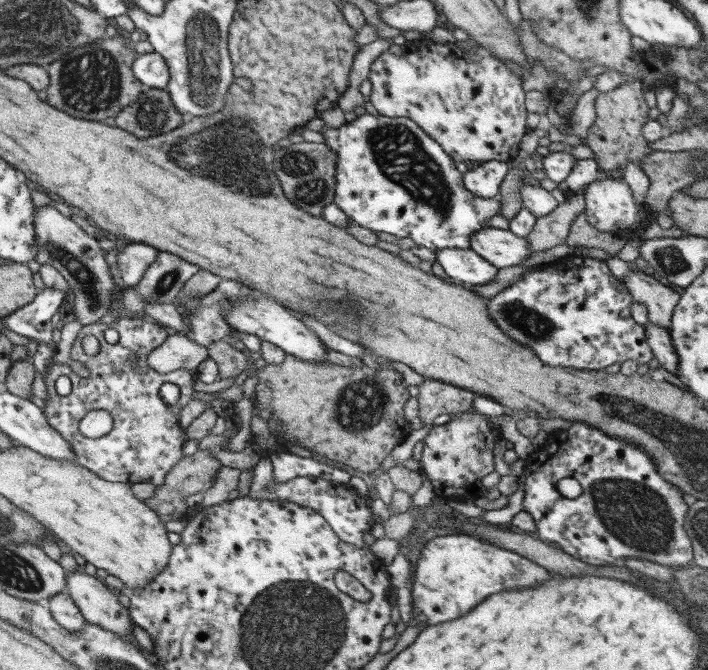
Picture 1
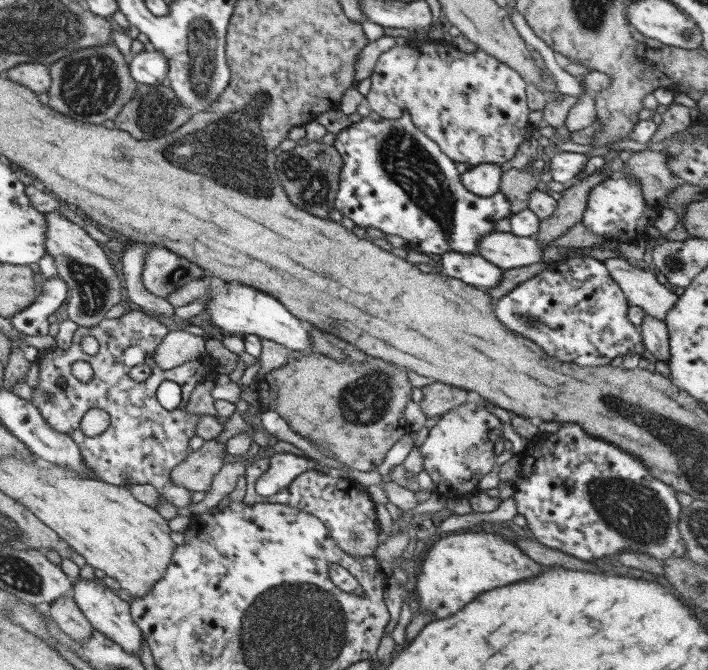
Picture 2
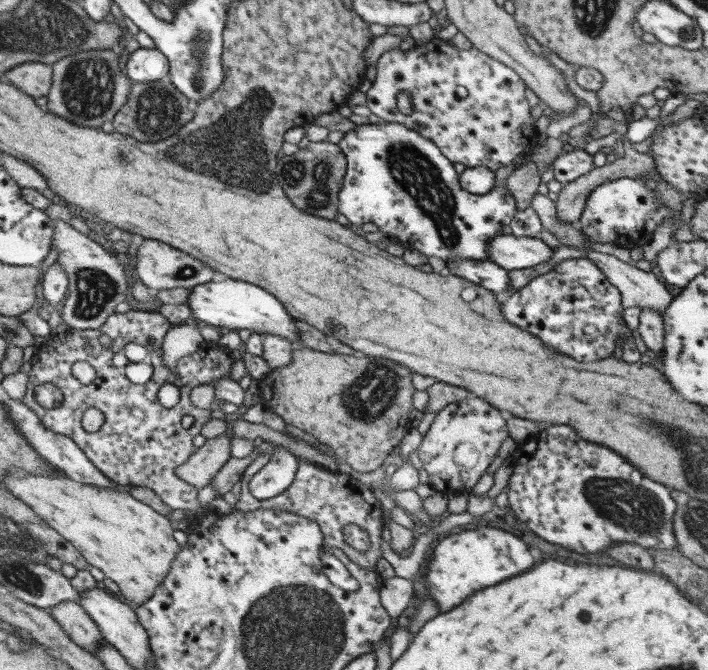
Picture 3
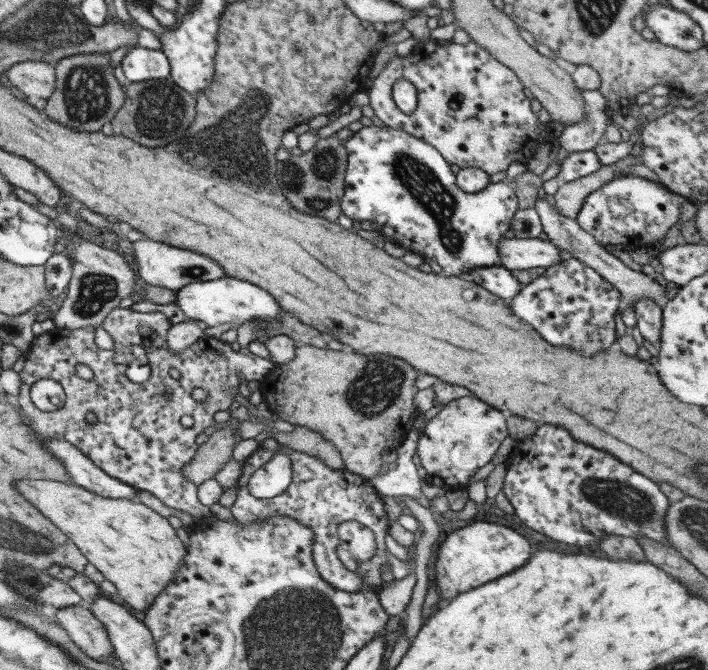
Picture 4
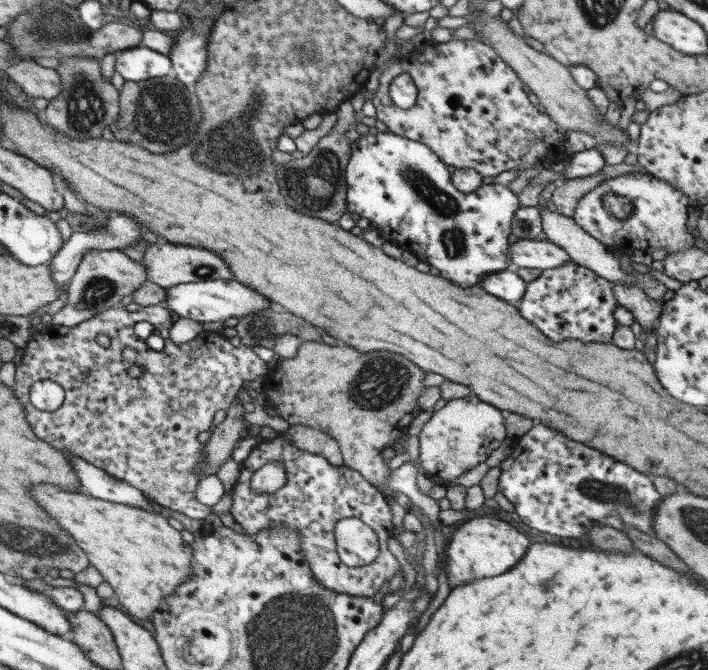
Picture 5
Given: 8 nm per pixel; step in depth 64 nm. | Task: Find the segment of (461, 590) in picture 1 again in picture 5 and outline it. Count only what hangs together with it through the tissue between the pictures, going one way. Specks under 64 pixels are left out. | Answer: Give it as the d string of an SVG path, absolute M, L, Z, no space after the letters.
M475 512L456 527L451 541L445 548L448 556L446 574L451 589L478 578L497 577L507 572L524 558L529 549L530 540L523 533L492 515L494 514L479 515Z

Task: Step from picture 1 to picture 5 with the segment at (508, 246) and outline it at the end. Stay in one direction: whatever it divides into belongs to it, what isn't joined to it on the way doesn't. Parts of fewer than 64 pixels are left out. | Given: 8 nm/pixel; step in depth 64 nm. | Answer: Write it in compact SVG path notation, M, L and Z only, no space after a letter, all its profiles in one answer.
M522 240L509 244L509 259L513 268L546 270L573 261L569 254L549 240Z

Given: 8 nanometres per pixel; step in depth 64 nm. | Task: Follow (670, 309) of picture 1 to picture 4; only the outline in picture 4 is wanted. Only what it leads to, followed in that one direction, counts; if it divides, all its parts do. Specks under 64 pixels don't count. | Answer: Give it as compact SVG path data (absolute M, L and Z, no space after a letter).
M540 199L535 202L533 206L537 213L539 214L539 219L541 220L541 225L543 226L543 231L549 237L549 241L557 246L560 250L566 252L567 256L572 256L581 260L582 263L587 264L590 268L593 268L603 276L616 290L621 292L620 300L620 310L616 313L615 319L615 328L616 328L616 340L624 336L625 332L628 331L628 328L622 321L620 312L628 309L632 303L636 303L638 299L652 299L658 304L663 306L665 302L665 290L666 286L656 276L646 275L643 271L636 271L630 269L628 266L624 265L620 259L615 255L606 251L604 245L601 245L591 234L588 234L574 218L568 218L562 216L552 204L548 203L546 199Z

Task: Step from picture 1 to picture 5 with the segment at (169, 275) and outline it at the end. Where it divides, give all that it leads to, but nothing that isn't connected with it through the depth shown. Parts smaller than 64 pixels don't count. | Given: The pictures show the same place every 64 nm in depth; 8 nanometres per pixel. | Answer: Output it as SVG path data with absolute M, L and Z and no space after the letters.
M150 243L144 250L141 263L145 266L148 281L161 286L172 288L174 285L233 278L228 265L215 252L196 248L195 246L165 243L162 245Z

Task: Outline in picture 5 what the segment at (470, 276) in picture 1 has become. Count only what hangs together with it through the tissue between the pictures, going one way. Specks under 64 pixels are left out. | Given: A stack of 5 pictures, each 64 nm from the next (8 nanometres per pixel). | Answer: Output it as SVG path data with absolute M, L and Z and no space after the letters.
M508 268L486 275L479 284L493 296L515 305L522 300L527 282L515 273L515 269Z

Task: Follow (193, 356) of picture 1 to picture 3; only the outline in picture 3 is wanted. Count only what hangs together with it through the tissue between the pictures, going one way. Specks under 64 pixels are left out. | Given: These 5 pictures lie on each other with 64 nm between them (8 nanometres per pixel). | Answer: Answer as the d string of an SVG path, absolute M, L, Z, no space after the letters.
M180 324L171 326L161 344L161 356L164 366L173 368L184 356L196 352L206 341L198 326Z

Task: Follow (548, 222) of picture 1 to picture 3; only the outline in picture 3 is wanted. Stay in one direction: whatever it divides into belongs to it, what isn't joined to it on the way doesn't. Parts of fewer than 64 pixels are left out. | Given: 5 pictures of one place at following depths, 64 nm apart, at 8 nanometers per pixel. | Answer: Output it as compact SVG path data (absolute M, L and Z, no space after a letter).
M626 136L622 142L625 150L622 157L604 166L594 167L594 170L579 176L576 180L566 183L562 187L558 193L558 200L556 200L557 217L561 222L574 222L577 224L581 214L584 212L588 195L597 186L604 184L606 181L611 181L620 177L632 177L643 180L643 184L646 184L648 188L656 189L657 182L652 178L652 176L659 174L656 168L655 158L650 153L640 153L636 151L632 147L631 141Z

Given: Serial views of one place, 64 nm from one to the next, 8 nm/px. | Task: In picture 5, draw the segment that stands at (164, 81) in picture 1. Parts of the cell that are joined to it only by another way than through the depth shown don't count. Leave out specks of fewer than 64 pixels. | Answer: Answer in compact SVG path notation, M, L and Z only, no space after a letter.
M145 46L118 51L116 56L115 71L125 80L140 82L147 78L160 78L173 72L169 55Z

